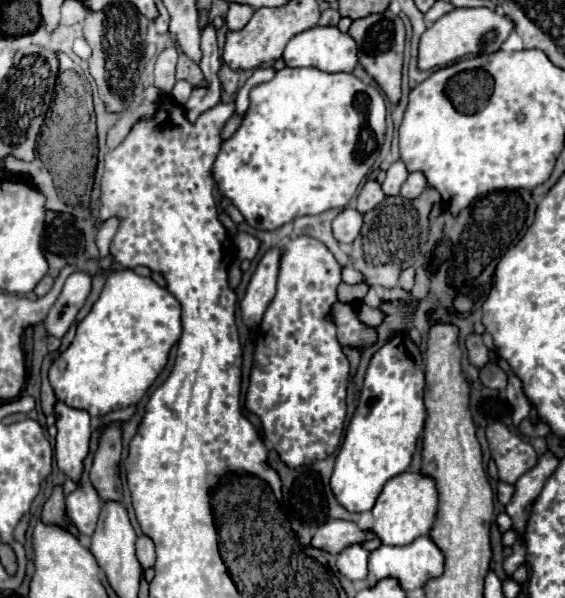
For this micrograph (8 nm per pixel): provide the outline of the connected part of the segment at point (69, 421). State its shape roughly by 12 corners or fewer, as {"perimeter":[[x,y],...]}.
{"perimeter":[[56,404],[56,464],[80,484],[90,448],[86,410]]}

